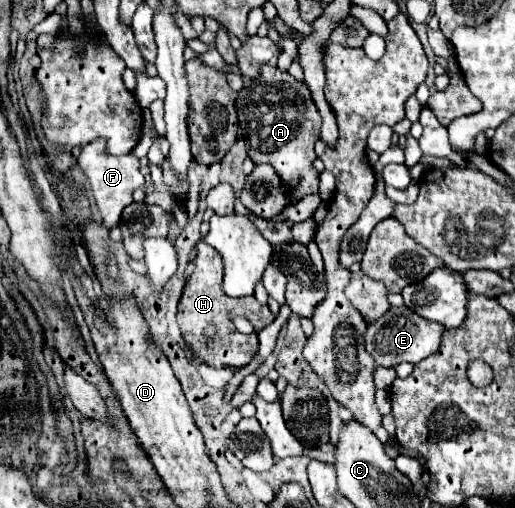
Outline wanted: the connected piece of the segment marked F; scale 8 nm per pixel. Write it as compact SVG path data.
M93 140L93 142L89 142L89 144L85 144L81 148L79 166L83 168L83 172L89 178L89 184L91 184L95 202L97 202L97 208L99 208L99 212L103 216L103 226L107 230L115 228L117 222L119 222L119 218L121 218L123 208L133 202L133 192L139 186L145 184L145 178L139 172L139 158L135 154L109 156L107 150L105 150L105 140Z

